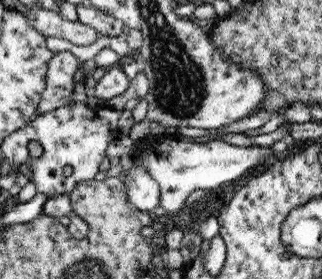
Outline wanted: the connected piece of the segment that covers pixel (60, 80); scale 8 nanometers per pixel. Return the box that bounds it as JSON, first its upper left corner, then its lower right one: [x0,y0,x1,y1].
[37,52,81,114]

